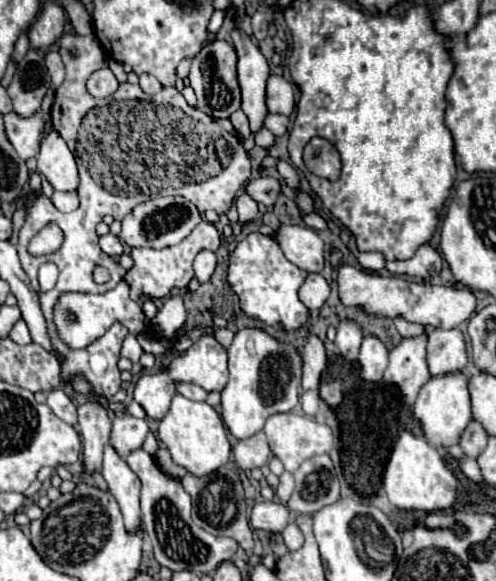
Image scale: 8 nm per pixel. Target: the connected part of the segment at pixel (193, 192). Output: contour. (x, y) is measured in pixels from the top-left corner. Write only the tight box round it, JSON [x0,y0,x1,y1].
[18,34,250,398]

